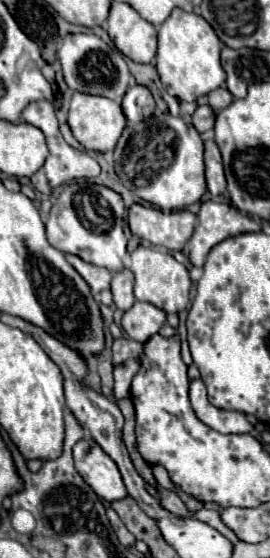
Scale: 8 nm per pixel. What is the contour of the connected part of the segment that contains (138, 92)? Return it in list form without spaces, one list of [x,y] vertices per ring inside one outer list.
[[[142,85],[130,87],[122,97],[122,111],[124,111],[126,119],[132,123],[138,123],[140,119],[148,119],[148,115],[152,115],[154,107],[156,107],[156,103],[154,103],[152,93]]]

